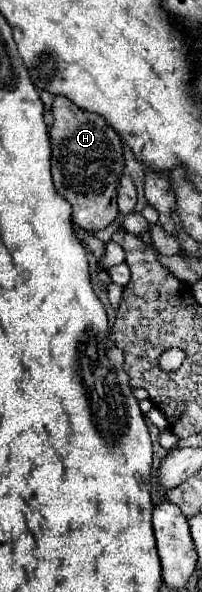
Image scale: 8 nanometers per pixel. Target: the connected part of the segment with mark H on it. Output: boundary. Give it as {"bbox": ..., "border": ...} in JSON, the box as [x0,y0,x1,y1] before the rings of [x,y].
{"bbox":[51,95,123,231],"border":[[[65,95],[53,99],[55,123],[51,135],[51,173],[57,191],[71,203],[73,221],[85,231],[101,231],[119,215],[115,189],[123,173],[123,143],[101,115],[81,111]]]}

